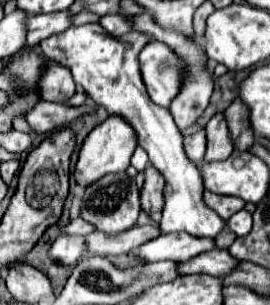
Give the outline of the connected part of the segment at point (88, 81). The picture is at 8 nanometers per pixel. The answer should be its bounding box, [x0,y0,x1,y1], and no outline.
[39,24,225,238]

